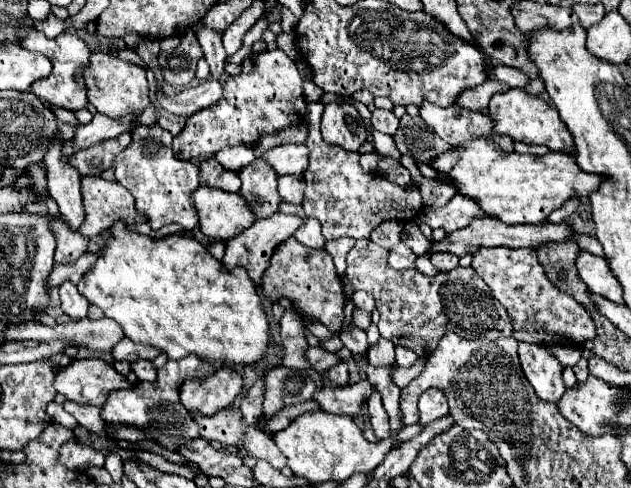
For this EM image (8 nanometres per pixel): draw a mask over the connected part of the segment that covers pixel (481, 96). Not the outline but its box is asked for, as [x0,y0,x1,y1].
[455,79,509,111]

